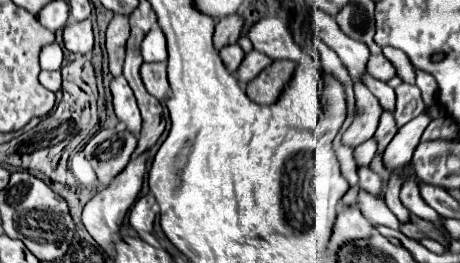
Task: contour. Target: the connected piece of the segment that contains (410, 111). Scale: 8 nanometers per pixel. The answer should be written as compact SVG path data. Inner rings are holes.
M400 84L396 88L396 112L394 112L394 118L396 118L398 126L404 126L406 122L410 122L414 116L418 116L424 110L426 110L426 106L424 106L420 90L416 86Z

